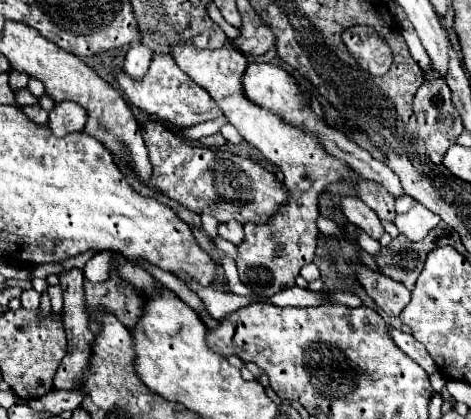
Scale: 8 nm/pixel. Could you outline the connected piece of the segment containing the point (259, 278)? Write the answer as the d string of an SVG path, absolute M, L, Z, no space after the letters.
M179 39L175 45L171 45L171 53L175 63L185 71L197 85L201 85L213 101L221 107L223 115L229 119L229 123L243 135L243 139L251 145L255 145L265 159L271 163L277 163L285 175L285 187L289 189L289 203L279 209L277 215L269 219L269 223L245 225L245 241L237 247L237 269L241 281L259 297L271 297L281 289L287 289L295 285L295 279L305 263L309 263L315 255L317 247L317 225L315 219L319 217L319 195L321 191L331 183L351 183L359 199L363 199L377 215L379 219L393 221L395 219L395 197L381 185L371 179L363 179L357 175L347 163L331 155L317 135L311 135L309 131L303 131L303 127L295 127L293 123L283 123L279 115L273 111L267 111L265 107L259 107L257 103L251 103L243 95L243 71L247 69L247 59L241 51L221 47L215 51L199 51L195 43L189 43L185 39Z

